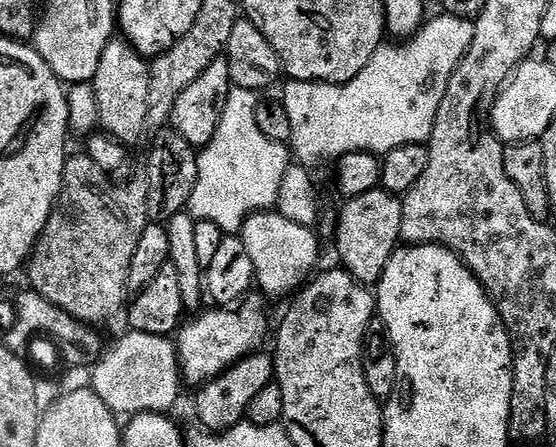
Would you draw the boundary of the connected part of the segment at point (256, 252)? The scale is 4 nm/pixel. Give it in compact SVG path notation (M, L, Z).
M271 210L257 212L244 220L239 237L253 264L256 285L266 297L292 295L316 271L319 242L315 234L312 229L297 226Z

